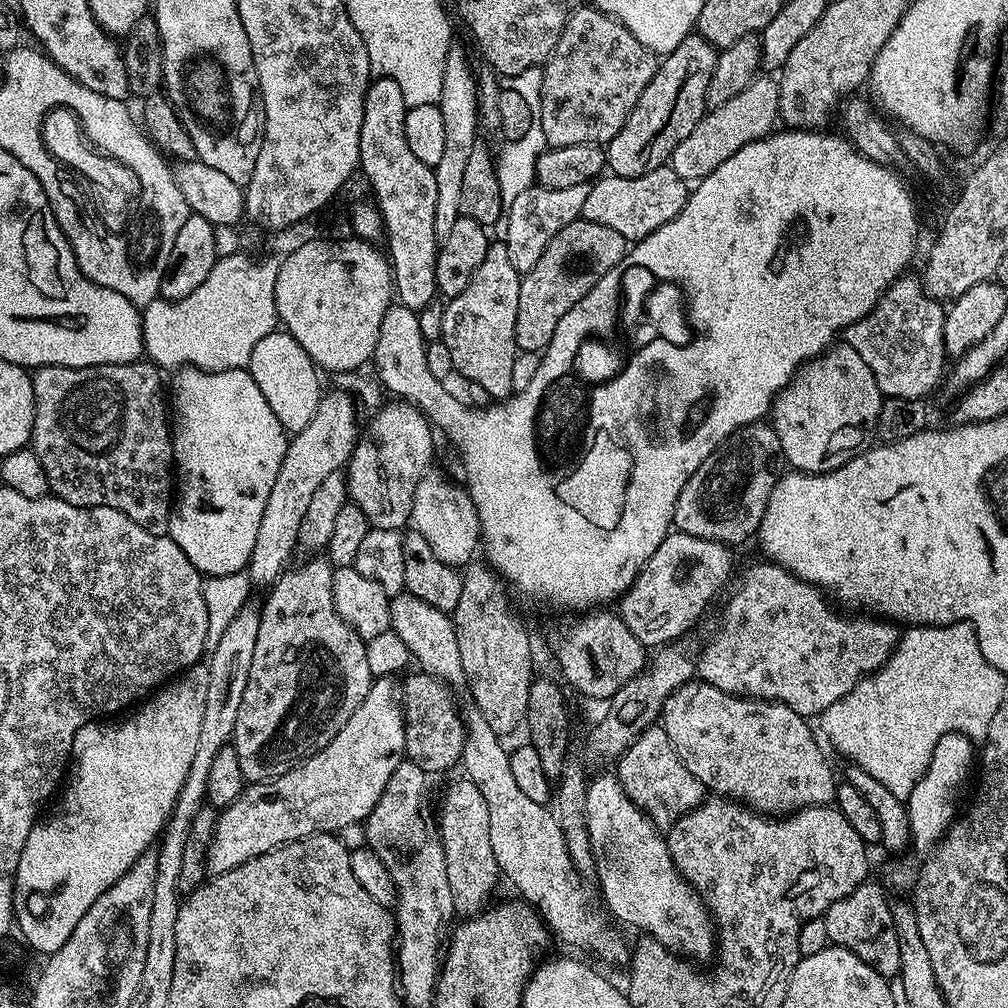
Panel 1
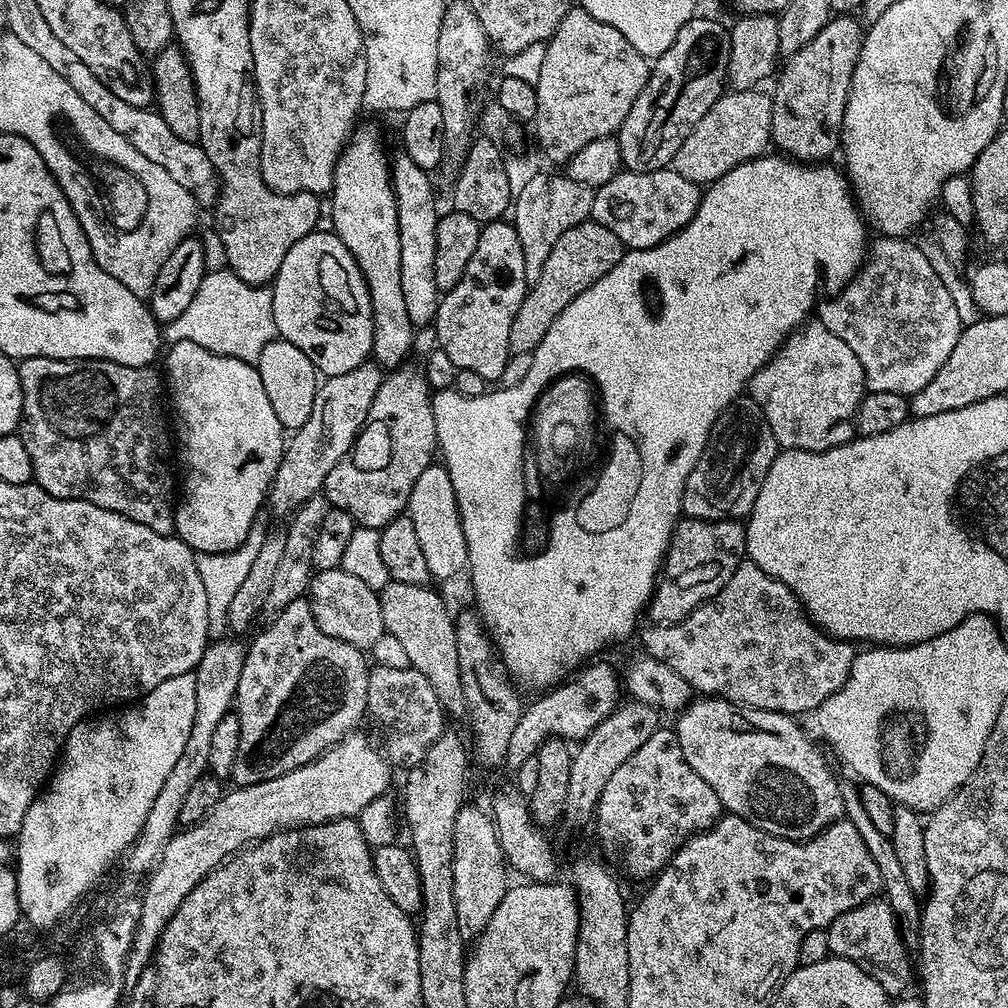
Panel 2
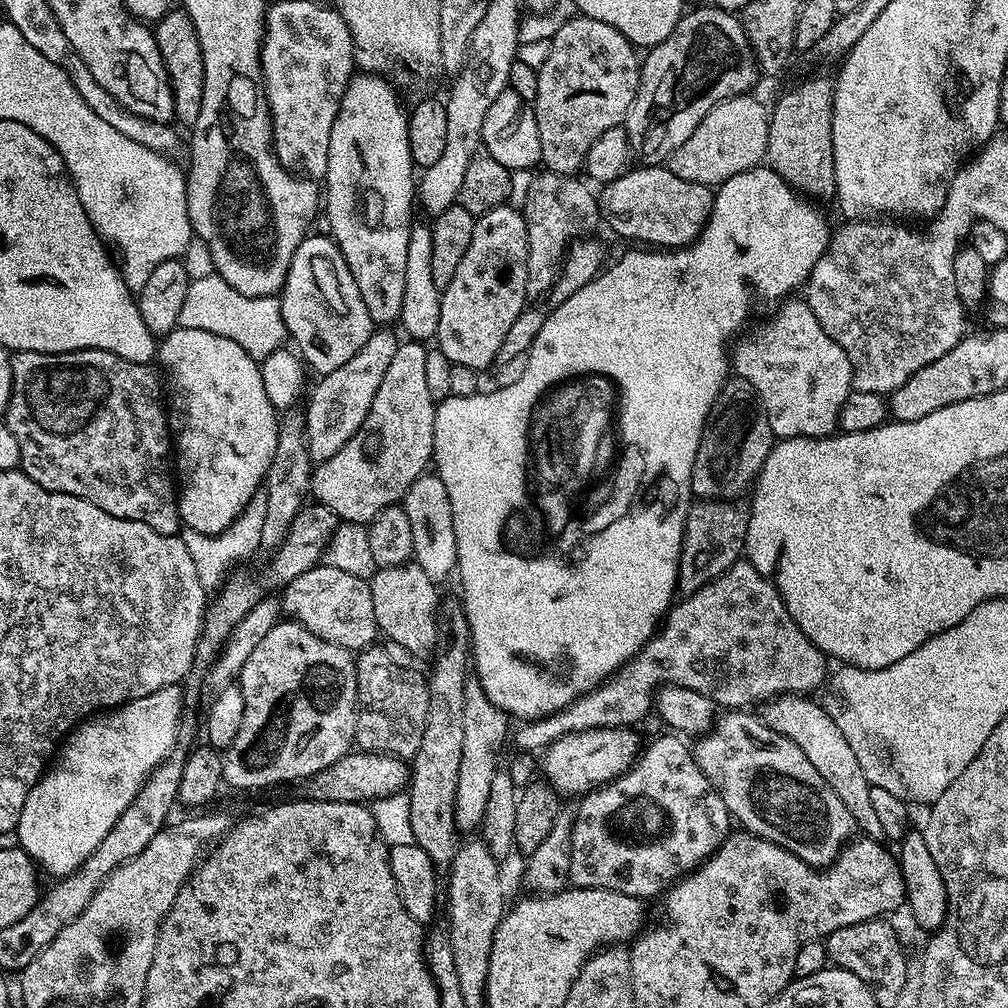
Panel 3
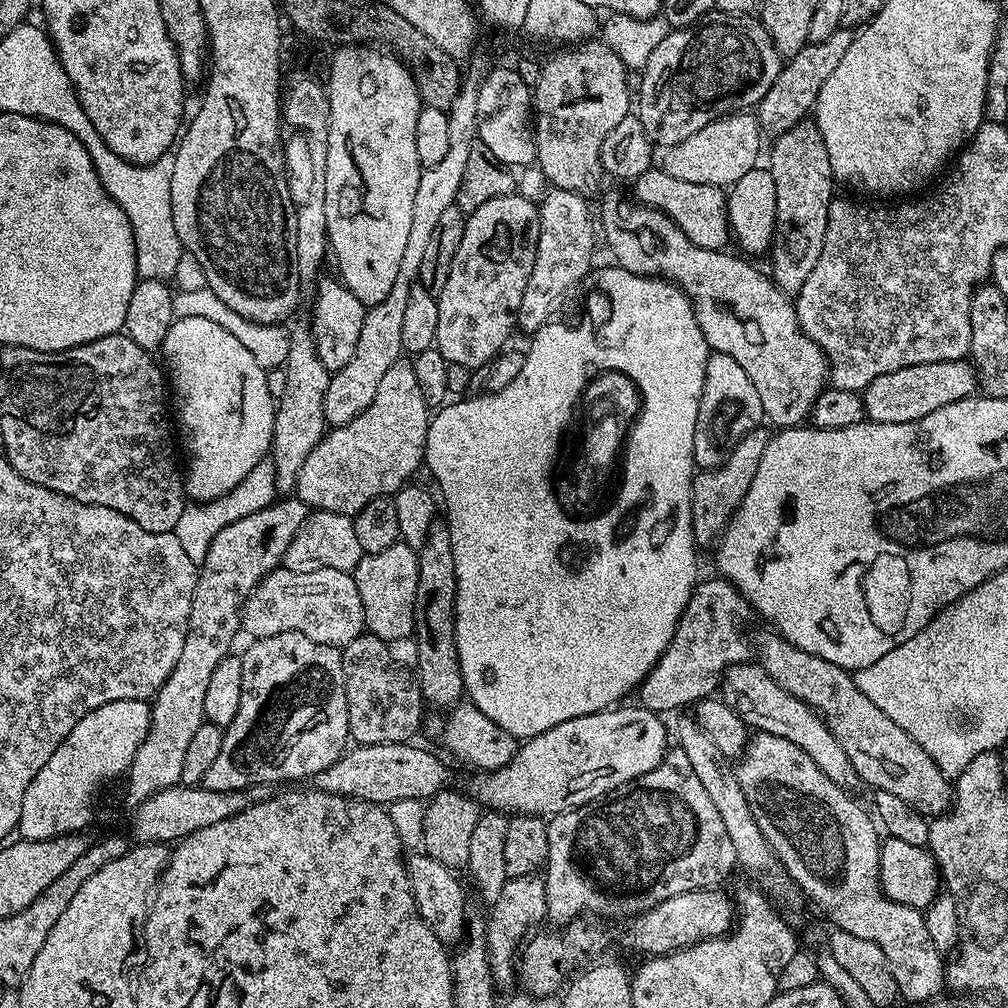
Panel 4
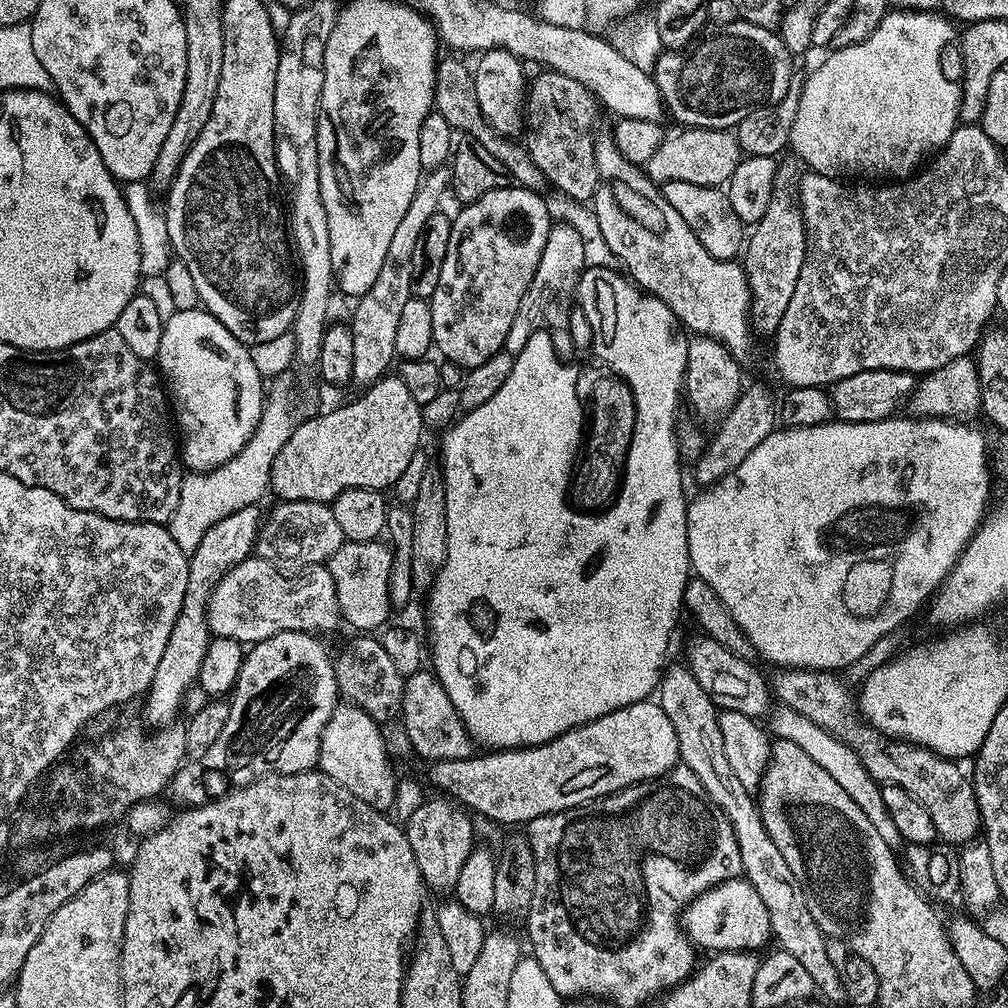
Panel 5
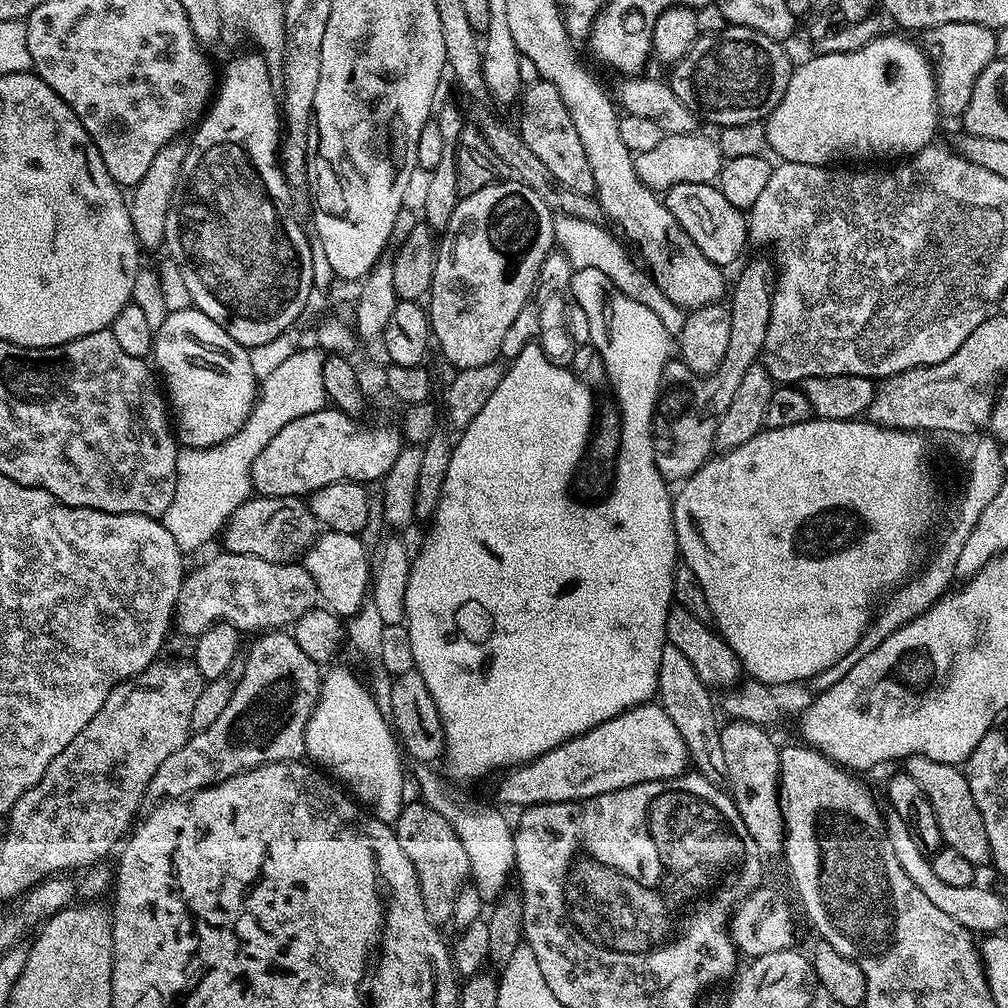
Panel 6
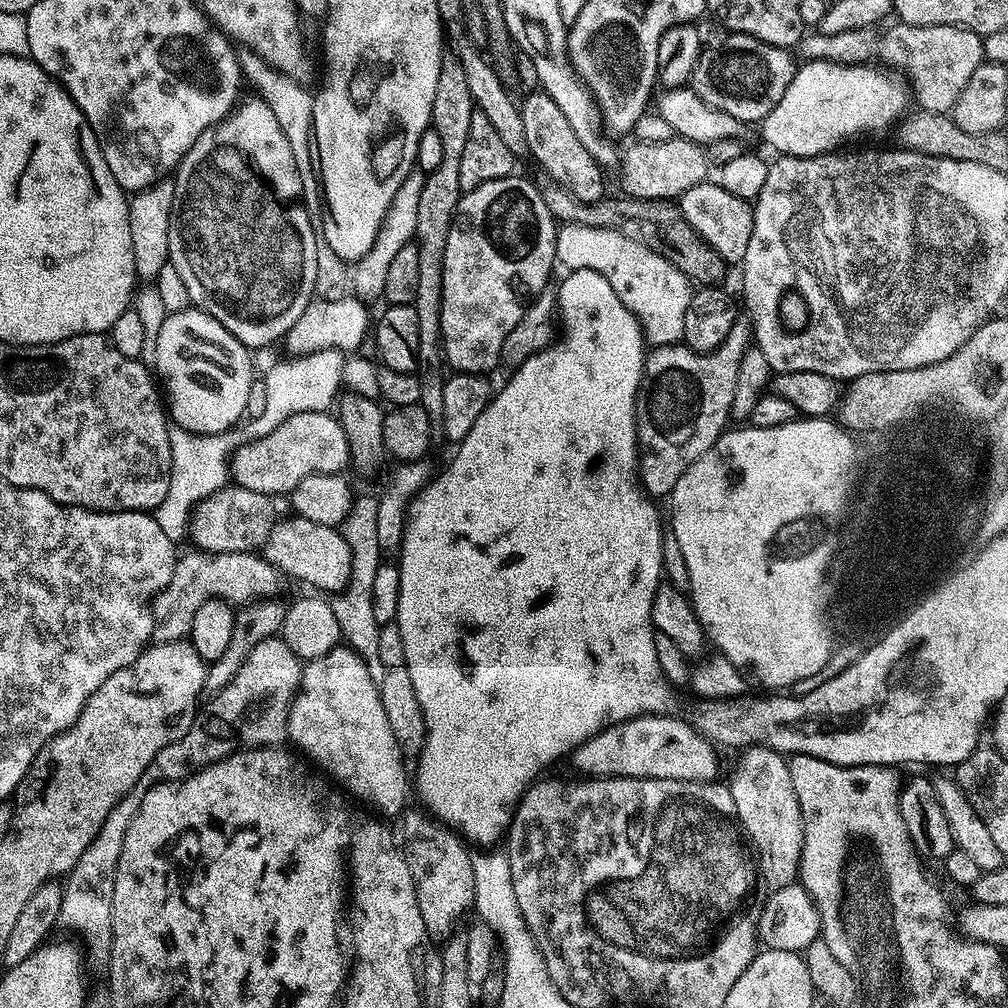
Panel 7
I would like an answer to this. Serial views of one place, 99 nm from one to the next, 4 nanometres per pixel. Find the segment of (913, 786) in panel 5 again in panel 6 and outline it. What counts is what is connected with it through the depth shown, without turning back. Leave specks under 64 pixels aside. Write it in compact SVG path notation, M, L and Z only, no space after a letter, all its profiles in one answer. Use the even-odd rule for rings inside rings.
M910 756L906 761L906 771L910 778L926 794L934 814L938 818L938 830L942 830L942 838L947 847L958 850L962 858L970 863L983 866L991 861L990 842L986 838L986 825L982 823L982 814L978 814L978 806L974 803L974 794L970 794L970 786L966 782L963 771L955 764L934 762L934 758Z

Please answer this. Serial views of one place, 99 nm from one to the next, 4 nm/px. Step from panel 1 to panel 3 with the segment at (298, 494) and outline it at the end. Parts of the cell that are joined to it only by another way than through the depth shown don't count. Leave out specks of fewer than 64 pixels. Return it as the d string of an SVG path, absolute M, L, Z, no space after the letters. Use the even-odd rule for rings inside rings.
M373 330L365 345L348 362L343 363L338 370L321 375L312 393L307 393L308 408L303 409L304 441L308 447L308 457L313 462L334 458L334 454L346 446L362 422L366 422L374 394L380 392L382 378L386 378L386 369L394 358L398 343L398 337L388 331L392 330Z

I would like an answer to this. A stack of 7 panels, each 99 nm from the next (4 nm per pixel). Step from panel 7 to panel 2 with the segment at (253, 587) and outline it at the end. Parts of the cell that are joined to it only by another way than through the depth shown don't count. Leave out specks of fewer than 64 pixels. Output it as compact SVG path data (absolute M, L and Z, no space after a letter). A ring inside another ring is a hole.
M339 567L325 572L317 571L309 583L306 596L318 626L330 634L330 638L338 638L361 650L371 650L374 642L382 638L385 630L377 589L366 586L362 578L354 578L354 574L346 569Z

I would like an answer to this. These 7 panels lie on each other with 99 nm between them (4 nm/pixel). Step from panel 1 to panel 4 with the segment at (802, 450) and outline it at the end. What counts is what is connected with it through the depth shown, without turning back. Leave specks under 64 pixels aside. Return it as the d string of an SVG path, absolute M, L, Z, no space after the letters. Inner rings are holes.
M608 192L600 204L598 224L602 229L603 243L604 240L608 243L608 248L616 259L613 261L627 272L654 276L681 288L692 304L692 315L695 316L709 349L712 352L730 354L730 358L734 358L734 362L738 362L738 366L746 370L750 382L754 382L760 408L768 415L767 423L776 424L777 429L803 425L811 417L814 402L826 387L826 368L812 339L800 330L795 303L765 273L763 276L754 265L747 264L743 255L731 256L728 250L706 250L702 246L694 246L694 242L690 242L690 238L682 234L680 227L667 213L633 203L627 204L618 193Z

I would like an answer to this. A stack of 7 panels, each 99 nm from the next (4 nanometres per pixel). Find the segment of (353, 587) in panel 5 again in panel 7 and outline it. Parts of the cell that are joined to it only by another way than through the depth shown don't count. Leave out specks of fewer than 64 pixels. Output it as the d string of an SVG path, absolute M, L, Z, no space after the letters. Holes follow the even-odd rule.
M295 514L277 520L262 545L262 555L269 564L276 567L277 572L285 577L293 576L304 584L313 584L314 587L321 588L316 590L324 594L341 592L350 579L351 549L341 531L322 526L318 522L310 522Z

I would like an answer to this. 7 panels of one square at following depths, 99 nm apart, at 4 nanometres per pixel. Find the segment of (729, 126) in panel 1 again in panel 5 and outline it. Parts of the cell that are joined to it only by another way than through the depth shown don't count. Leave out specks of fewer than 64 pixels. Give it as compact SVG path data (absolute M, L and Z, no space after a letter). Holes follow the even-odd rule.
M685 127L676 131L678 132L673 136L672 133L665 135L658 150L654 150L654 155L648 160L648 179L657 186L666 182L694 182L698 186L711 188L727 185L742 159L735 131L697 127Z

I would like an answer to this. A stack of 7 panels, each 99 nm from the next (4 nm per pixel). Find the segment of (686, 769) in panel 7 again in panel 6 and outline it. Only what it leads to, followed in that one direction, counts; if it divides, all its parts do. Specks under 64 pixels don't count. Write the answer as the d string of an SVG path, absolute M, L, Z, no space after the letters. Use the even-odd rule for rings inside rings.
M649 702L594 726L537 760L507 769L501 775L504 777L496 788L496 796L504 804L513 804L516 810L531 804L588 800L642 782L669 780L681 775L689 764L686 742L677 726L659 703Z

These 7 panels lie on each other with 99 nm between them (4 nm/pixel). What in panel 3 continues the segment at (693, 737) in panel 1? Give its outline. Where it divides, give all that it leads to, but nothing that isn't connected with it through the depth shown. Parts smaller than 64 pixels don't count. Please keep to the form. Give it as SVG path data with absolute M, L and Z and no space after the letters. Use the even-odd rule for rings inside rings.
M725 711L709 732L695 741L694 755L702 774L719 792L728 807L729 817L735 823L737 820L743 831L790 850L790 854L817 870L828 867L840 855L841 847L853 839L857 831L854 818L799 746L790 738L775 733L759 715L751 716L748 712L751 711Z

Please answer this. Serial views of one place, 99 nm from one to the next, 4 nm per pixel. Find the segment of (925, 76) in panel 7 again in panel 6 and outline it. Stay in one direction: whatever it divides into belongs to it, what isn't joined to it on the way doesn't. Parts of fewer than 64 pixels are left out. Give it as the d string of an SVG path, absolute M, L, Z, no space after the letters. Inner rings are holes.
M954 22L927 29L923 36L927 55L934 65L936 106L939 115L963 117L966 106L970 106L970 96L974 94L978 74L986 70L990 61L997 59L996 32L974 22Z

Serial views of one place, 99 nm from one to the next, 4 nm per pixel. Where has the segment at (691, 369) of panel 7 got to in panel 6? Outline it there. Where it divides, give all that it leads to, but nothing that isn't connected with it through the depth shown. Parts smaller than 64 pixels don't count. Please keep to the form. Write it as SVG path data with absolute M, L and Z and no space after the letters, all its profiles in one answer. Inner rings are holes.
M752 260L740 272L736 284L740 289L736 297L730 303L732 313L732 329L730 330L730 342L726 346L726 358L708 376L698 376L690 371L679 358L669 360L664 367L664 380L676 380L672 385L661 391L660 398L656 402L656 413L652 416L652 441L656 451L656 465L669 482L683 482L689 476L693 476L701 466L713 455L716 442L716 431L722 414L726 414L726 406L730 406L730 398L738 394L738 385L742 383L742 377L746 370L761 359L766 342L766 330L770 326L770 314L772 313L772 294L774 285L778 279L777 269L768 260Z

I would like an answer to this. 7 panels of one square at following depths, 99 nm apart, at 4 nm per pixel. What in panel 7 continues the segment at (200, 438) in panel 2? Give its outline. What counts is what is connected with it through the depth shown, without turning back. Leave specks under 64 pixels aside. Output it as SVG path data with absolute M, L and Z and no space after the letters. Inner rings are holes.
M192 306L185 311L171 313L162 322L162 330L158 330L154 372L162 381L163 391L164 388L168 391L166 408L175 427L203 436L213 436L228 428L235 428L245 419L246 398L250 398L250 386L254 379L253 357L242 341L230 334L230 330L226 330L213 316L199 308Z

